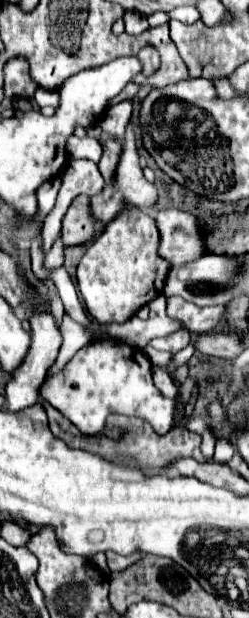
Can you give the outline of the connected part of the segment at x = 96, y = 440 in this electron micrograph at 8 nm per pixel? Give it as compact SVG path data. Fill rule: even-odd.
M42 401L46 413L48 413L48 423L50 423L50 429L54 433L54 437L66 441L72 449L82 449L82 451L90 451L90 453L98 453L100 457L106 457L114 463L124 463L124 465L138 465L144 473L156 473L156 471L162 471L162 465L170 463L174 457L194 457L196 461L200 463L206 463L206 461L214 461L214 459L206 459L200 451L200 435L188 431L186 427L172 427L166 435L158 435L152 425L144 419L138 419L138 417L126 417L126 415L110 415L108 417L108 425L110 427L124 427L128 429L126 437L120 439L120 441L110 441L108 437L86 437L82 435L70 421L66 421L66 417L62 417L62 413L58 413L58 409L54 409L50 403Z

